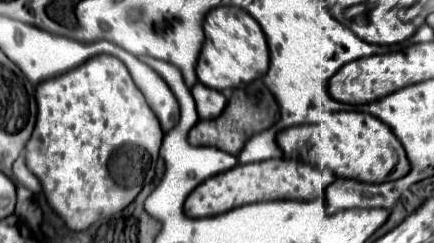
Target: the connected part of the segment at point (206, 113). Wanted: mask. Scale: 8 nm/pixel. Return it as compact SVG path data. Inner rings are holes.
M197 83L191 87L191 93L193 93L193 99L197 101L199 119L215 119L225 109L227 99L223 93L215 91L215 89L209 89L209 87Z

